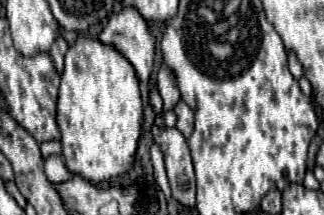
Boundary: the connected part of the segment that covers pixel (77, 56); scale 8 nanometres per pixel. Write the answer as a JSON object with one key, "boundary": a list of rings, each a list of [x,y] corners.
{"boundary":[[[77,37],[65,53],[57,101],[57,125],[67,169],[91,183],[127,173],[141,137],[141,123],[143,101],[133,65],[113,45],[105,45],[97,37]]]}

